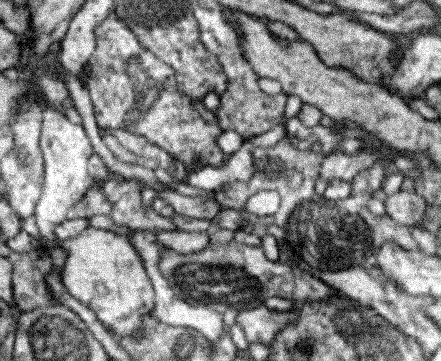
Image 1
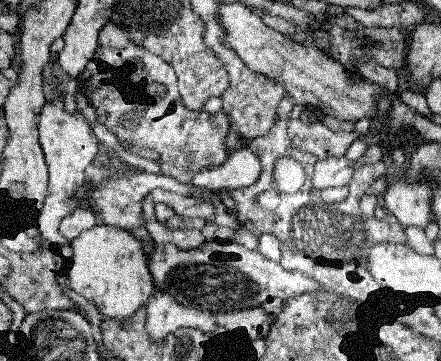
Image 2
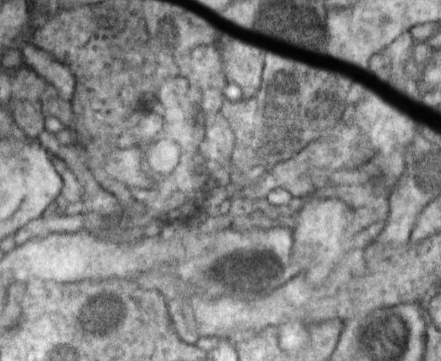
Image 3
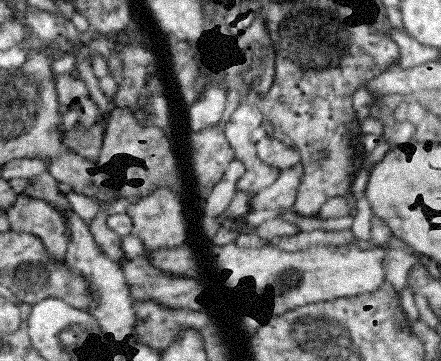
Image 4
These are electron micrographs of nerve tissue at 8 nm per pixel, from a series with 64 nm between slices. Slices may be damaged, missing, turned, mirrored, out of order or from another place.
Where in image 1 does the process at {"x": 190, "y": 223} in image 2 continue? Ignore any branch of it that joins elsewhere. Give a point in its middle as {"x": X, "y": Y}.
{"x": 182, "y": 223}

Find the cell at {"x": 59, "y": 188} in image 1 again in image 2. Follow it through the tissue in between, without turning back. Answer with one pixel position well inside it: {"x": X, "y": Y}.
{"x": 69, "y": 145}

